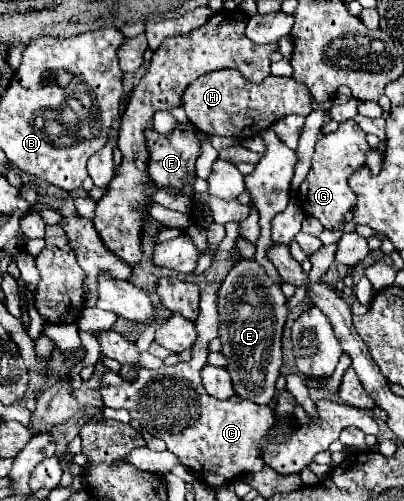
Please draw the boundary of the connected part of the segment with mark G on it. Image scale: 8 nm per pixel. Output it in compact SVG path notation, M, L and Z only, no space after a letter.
M344 121L340 123L338 131L332 131L316 141L310 173L298 189L298 203L308 215L316 217L324 229L344 229L344 215L356 207L356 193L348 187L348 175L366 165L366 155L370 149L372 147L366 143L366 133L360 131L356 121Z

